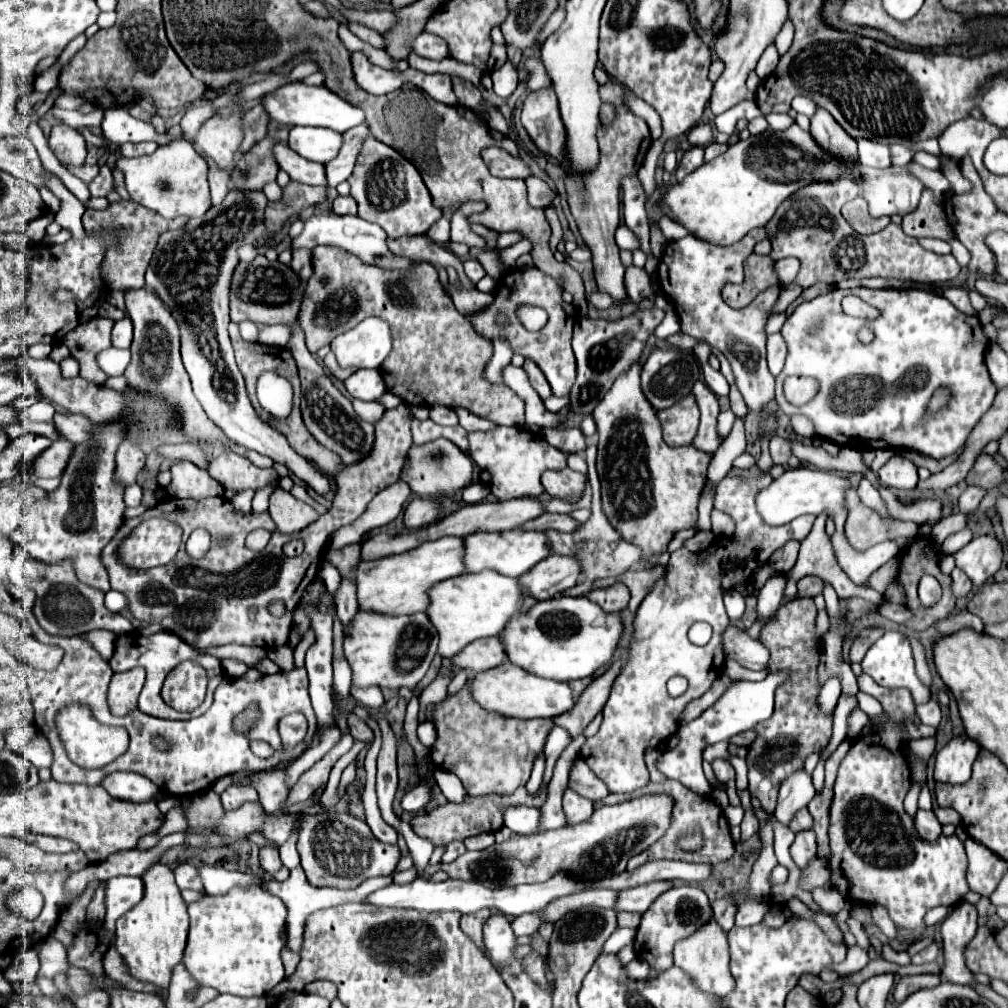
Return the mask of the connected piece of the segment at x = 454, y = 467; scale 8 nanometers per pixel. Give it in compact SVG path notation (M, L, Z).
M435 439L423 445L411 445L407 453L407 465L401 471L401 481L405 481L413 495L417 497L453 497L463 487L471 485L473 481L473 461L465 455L453 441L449 439Z

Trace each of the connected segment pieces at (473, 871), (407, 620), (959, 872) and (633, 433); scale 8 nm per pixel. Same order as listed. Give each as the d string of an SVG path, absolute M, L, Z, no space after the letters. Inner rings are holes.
M645 795L639 799L631 799L619 805L609 805L609 807L597 807L593 811L593 815L577 825L567 825L561 829L551 829L551 831L543 831L537 835L511 835L507 841L503 843L495 843L483 851L467 851L465 855L461 855L459 859L455 859L453 863L443 865L441 869L445 873L449 873L449 877L453 879L463 879L463 881L477 881L485 887L511 887L511 885L521 885L521 883L539 883L539 881L547 881L551 879L555 873L567 873L569 877L577 879L577 881L601 881L601 879L609 879L613 875L619 875L625 871L627 861L633 855L639 855L641 851L645 851L649 845L653 845L653 841L657 841L665 829L669 827L669 809L673 807L673 801L669 801L669 797L661 797L661 795Z
M361 611L349 627L343 649L345 657L353 669L355 685L377 685L377 687L409 687L413 689L427 673L435 651L439 635L427 613L415 615L385 615L373 611Z
M873 721L871 725L873 733L861 737L861 741L855 741L847 757L841 761L835 781L835 795L829 807L831 861L839 865L843 875L843 883L837 883L835 889L843 897L851 897L857 903L885 907L897 929L911 931L915 939L921 939L925 931L925 913L937 905L959 903L969 891L965 881L965 847L957 837L939 837L935 843L927 843L917 837L915 823L907 817L909 813L903 807L903 799L909 791L909 763L901 753L903 731L899 731L897 725L881 727Z
M633 363L625 373L617 377L613 387L607 391L603 401L593 409L593 417L599 433L599 453L597 453L597 473L601 479L603 491L603 511L609 523L629 541L641 547L643 559L653 553L667 549L667 543L675 531L689 529L697 523L697 503L707 481L707 465L713 459L713 453L699 451L695 447L669 447L663 441L661 421L657 411L645 399L641 391L641 363Z

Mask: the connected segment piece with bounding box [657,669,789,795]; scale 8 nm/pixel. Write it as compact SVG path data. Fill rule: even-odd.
M789 669L769 673L763 681L751 683L751 681L735 681L731 683L725 693L707 709L703 711L697 719L693 719L687 725L679 727L679 745L671 751L665 751L657 763L659 771L667 779L677 779L685 787L692 791L697 791L699 795L710 795L712 788L707 781L702 768L701 751L707 745L719 743L719 741L731 741L735 735L755 729L759 721L767 721L773 715L773 699L775 699L775 689L777 685L783 685L789 679Z

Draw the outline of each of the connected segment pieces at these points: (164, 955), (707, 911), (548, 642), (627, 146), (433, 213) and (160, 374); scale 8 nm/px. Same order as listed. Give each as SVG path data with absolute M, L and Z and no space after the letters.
M161 863L153 865L153 869L145 873L143 881L145 881L145 899L141 899L137 907L133 907L129 913L117 919L115 947L125 961L129 975L143 983L153 983L155 987L159 987L157 995L161 997L161 1001L167 1001L173 969L181 963L187 945L187 929L189 929L187 903L183 901L181 891L173 881L173 871L169 867Z
M681 885L661 893L651 907L643 913L641 925L635 935L635 953L641 961L649 963L653 971L667 971L673 967L673 945L681 939L691 937L699 927L713 919L713 909L707 895L695 885Z
M563 595L557 599L539 601L529 609L529 613L513 617L513 621L509 621L509 629L505 629L505 633L499 637L501 641L505 641L505 651L509 653L509 661L521 665L525 671L533 671L547 679L575 681L575 679L591 677L599 669L605 669L611 663L613 653L621 641L621 633L623 633L623 625L619 613L605 613L599 605L595 605L587 597Z
M619 83L601 85L599 95L603 103L611 103L615 107L613 121L599 123L597 127L599 163L595 169L587 171L579 183L573 181L573 177L569 177L569 171L563 165L567 173L565 187L567 187L567 199L569 199L569 207L575 217L575 223L581 231L583 241L593 253L597 289L603 293L609 293L615 303L625 303L627 301L627 291L623 285L625 267L619 261L619 247L613 239L615 229L619 227L619 193L621 193L621 181L639 171L645 159L645 153L649 151L649 145L651 145L651 133L647 123L625 105L625 89Z
M375 137L365 141L355 171L347 181L351 185L351 197L359 203L359 217L377 223L391 239L401 235L423 235L443 215L441 209L431 203L431 195L419 171L395 149L383 145Z
M143 289L125 291L125 303L127 303L127 313L129 313L133 327L135 327L135 337L133 337L133 345L131 345L133 359L125 371L129 385L139 389L139 391L163 395L163 397L175 401L179 405L181 421L183 421L187 435L197 437L195 441L203 443L207 449L215 449L215 447L225 445L227 449L231 449L235 453L247 455L245 447L241 447L241 445L237 447L235 443L231 443L223 435L223 431L217 425L213 425L209 421L209 417L205 417L205 411L201 409L199 401L193 397L189 375L181 363L181 353L179 353L179 349L181 349L179 325L177 325L175 317L171 315L171 309L167 309L167 305L155 293L147 293Z

